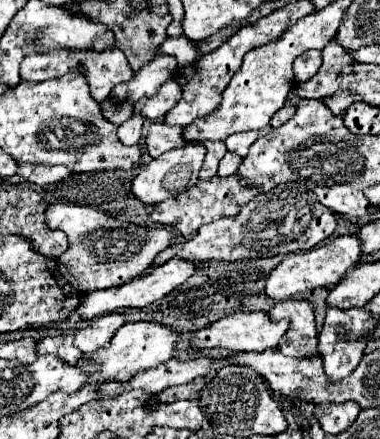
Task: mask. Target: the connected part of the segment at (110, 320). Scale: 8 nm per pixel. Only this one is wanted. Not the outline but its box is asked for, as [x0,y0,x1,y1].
[75,313,125,353]

